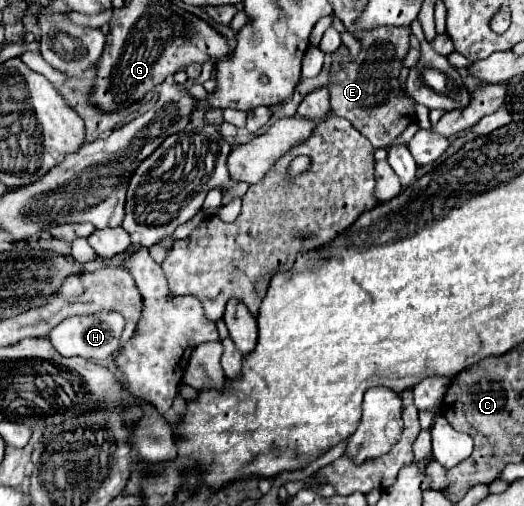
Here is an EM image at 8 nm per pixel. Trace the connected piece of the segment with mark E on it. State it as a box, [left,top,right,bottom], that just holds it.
[330,26,416,148]

